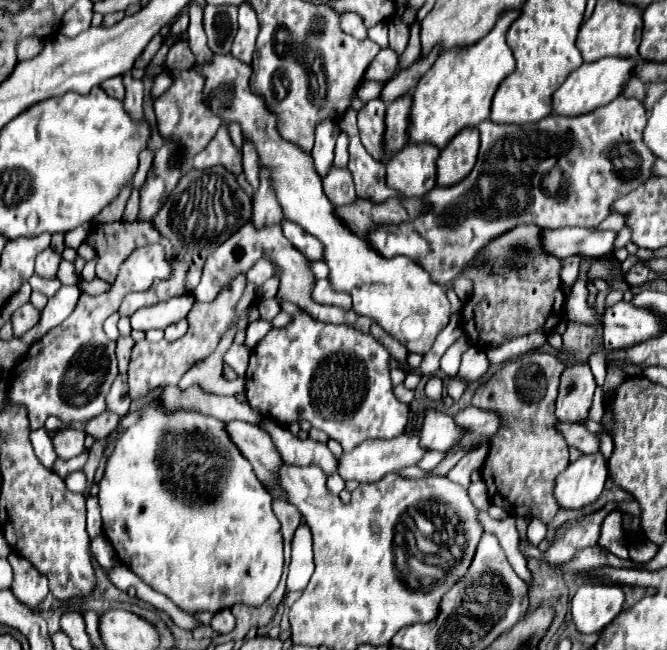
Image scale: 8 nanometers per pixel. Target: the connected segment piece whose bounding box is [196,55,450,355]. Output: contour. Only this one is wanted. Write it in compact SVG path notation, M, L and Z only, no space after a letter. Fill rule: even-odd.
M214 55L212 63L196 65L196 69L200 69L206 77L204 95L212 111L216 111L224 123L238 121L242 133L256 145L260 161L272 167L272 183L284 209L284 217L298 223L306 233L318 237L324 243L324 259L330 267L328 279L332 287L336 291L350 293L356 313L378 321L380 327L388 329L388 333L392 333L410 353L428 353L436 335L450 321L450 301L446 297L446 287L434 283L428 273L414 261L408 261L408 257L394 257L392 261L384 261L378 253L372 253L372 249L364 245L362 237L348 233L348 229L344 229L344 225L332 217L334 205L328 201L328 197L324 197L322 179L316 177L316 171L312 169L312 157L278 137L276 117L264 109L260 95L250 91L250 65L236 61L232 55Z

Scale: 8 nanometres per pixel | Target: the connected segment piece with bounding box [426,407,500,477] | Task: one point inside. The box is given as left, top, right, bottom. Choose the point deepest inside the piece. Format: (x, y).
(479, 425)

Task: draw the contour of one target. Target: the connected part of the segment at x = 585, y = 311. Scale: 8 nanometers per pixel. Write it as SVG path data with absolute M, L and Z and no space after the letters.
M586 257L580 261L580 269L578 269L578 279L572 287L572 293L567 295L564 304L564 315L568 321L582 321L582 323L596 323L596 313L588 307L586 303L586 283L588 283L588 269L590 263L594 259Z

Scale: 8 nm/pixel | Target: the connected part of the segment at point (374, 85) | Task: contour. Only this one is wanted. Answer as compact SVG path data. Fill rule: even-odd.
M363 80L362 85L357 90L357 95L363 102L368 102L379 97L383 86L384 83Z

